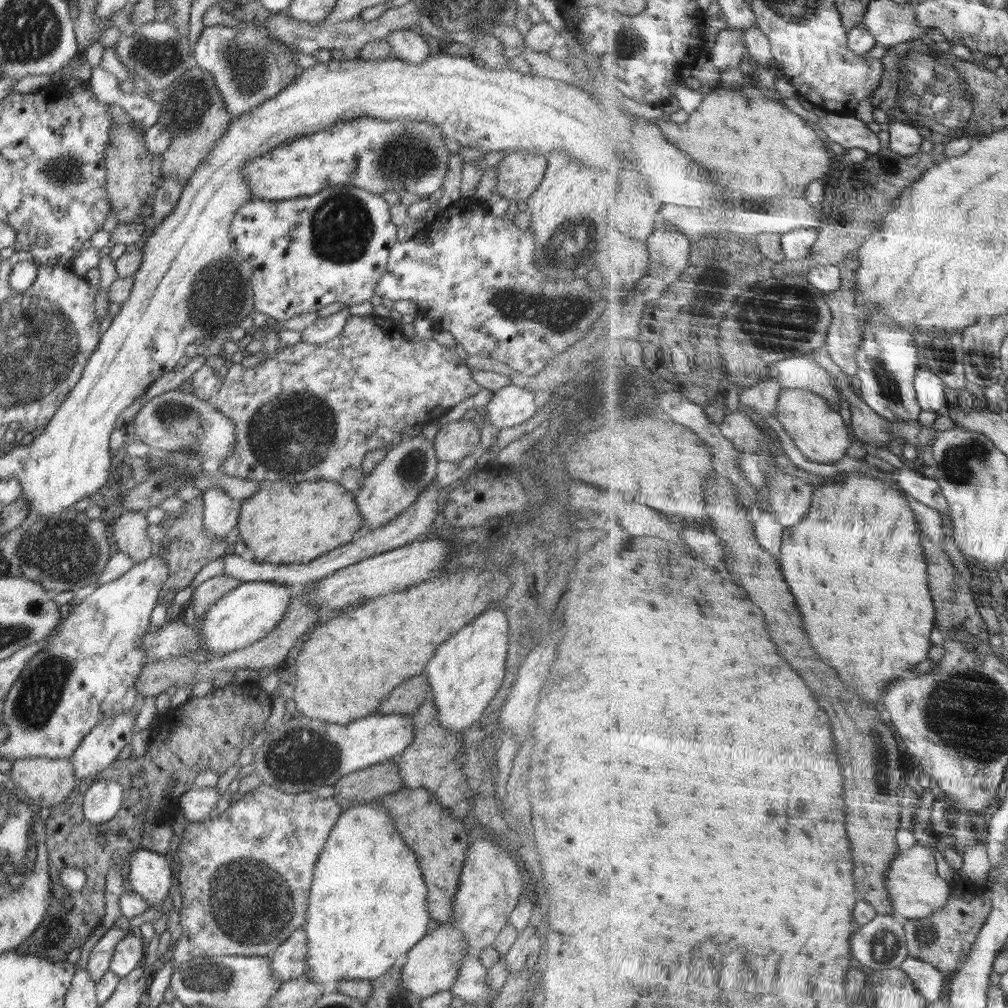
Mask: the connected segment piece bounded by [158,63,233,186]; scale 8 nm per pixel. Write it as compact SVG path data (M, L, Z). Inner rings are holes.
M195 63L164 91L158 123L172 133L172 142L161 156L162 178L176 178L184 186L225 133L233 118L225 107L214 77Z

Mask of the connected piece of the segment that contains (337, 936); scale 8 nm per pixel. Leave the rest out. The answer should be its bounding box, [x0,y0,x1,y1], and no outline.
[303,801,432,993]

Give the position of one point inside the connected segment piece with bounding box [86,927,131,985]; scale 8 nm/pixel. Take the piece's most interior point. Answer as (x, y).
(99, 958)

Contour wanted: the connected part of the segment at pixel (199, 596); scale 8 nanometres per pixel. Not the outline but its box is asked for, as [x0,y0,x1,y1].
[184,573,241,624]

